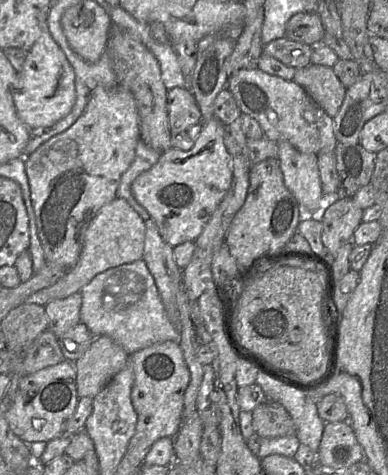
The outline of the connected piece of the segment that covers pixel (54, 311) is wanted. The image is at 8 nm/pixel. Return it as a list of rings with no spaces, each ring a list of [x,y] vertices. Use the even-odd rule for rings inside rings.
[[[81,292],[54,299],[45,305],[48,317],[48,329],[58,338],[70,328],[80,323],[80,310],[82,307]]]

